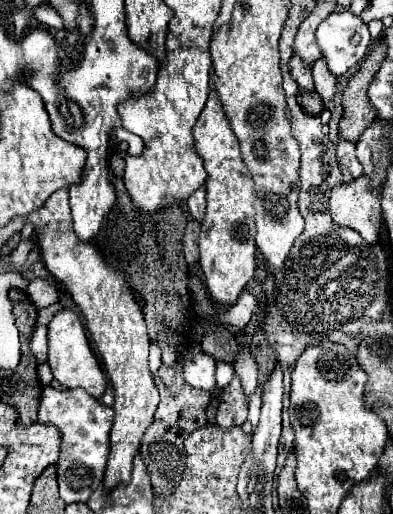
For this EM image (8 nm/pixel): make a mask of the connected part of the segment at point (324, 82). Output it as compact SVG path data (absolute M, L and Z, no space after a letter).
M318 58L312 64L312 74L314 74L316 92L320 94L324 106L332 110L332 98L334 98L334 90L336 90L336 76L328 70L326 58Z

